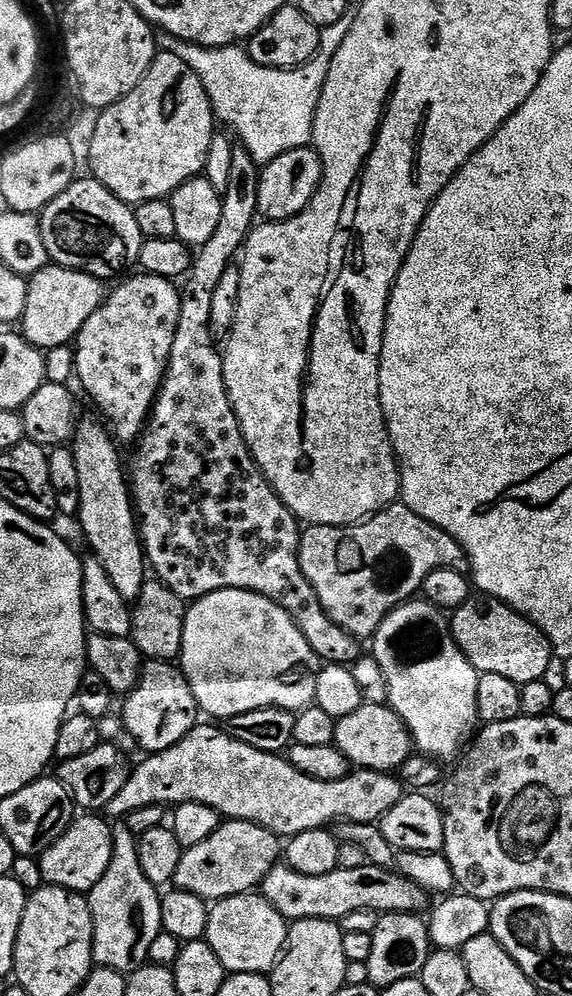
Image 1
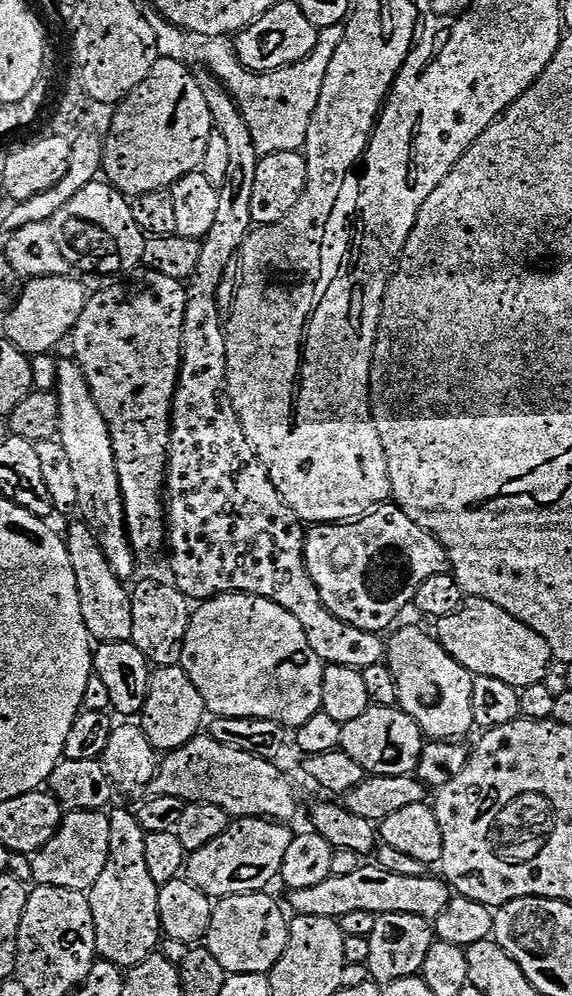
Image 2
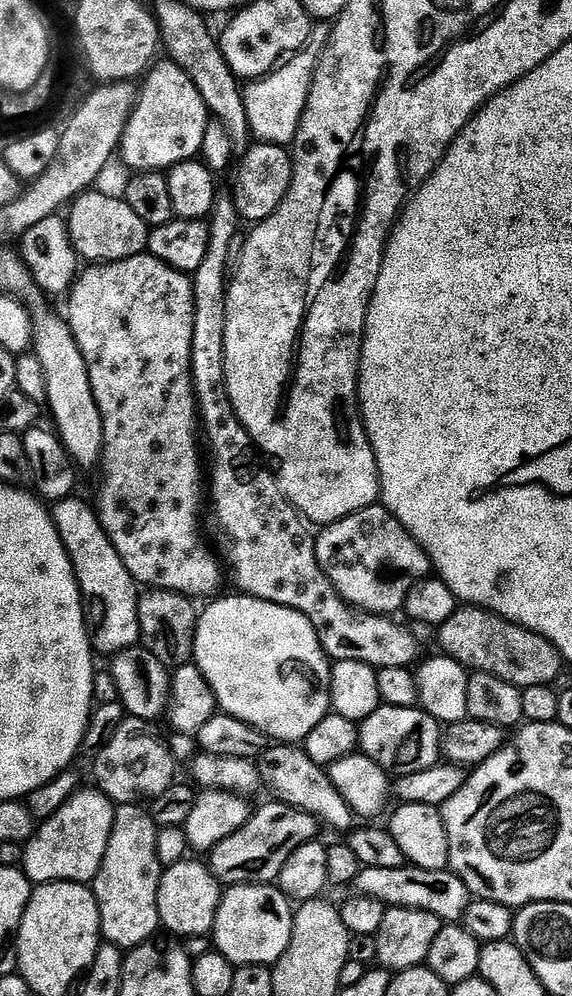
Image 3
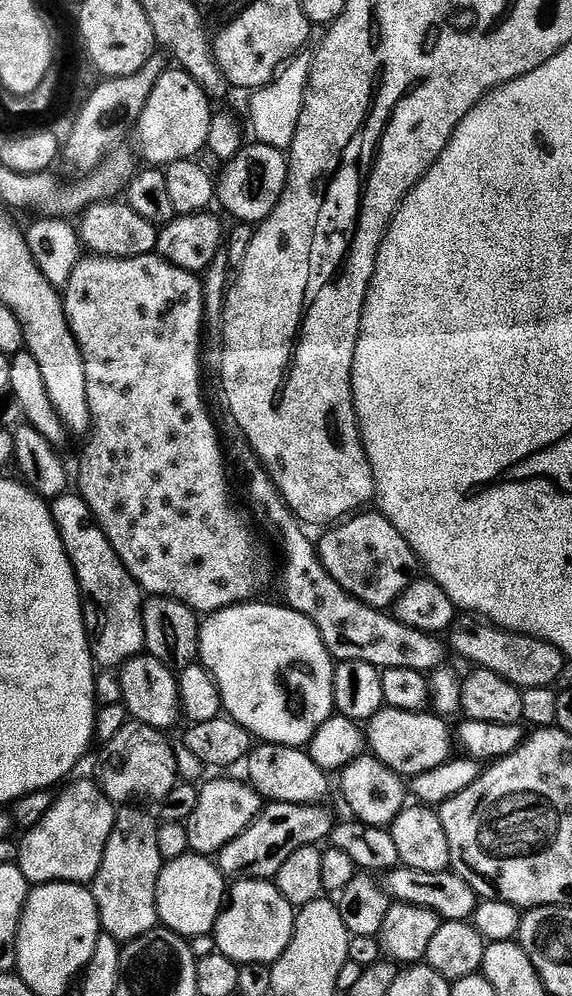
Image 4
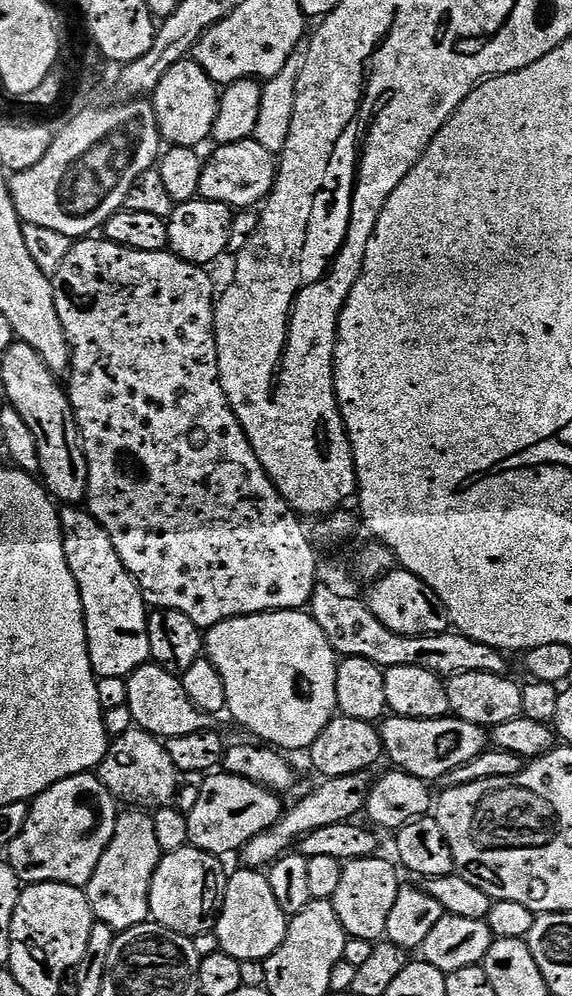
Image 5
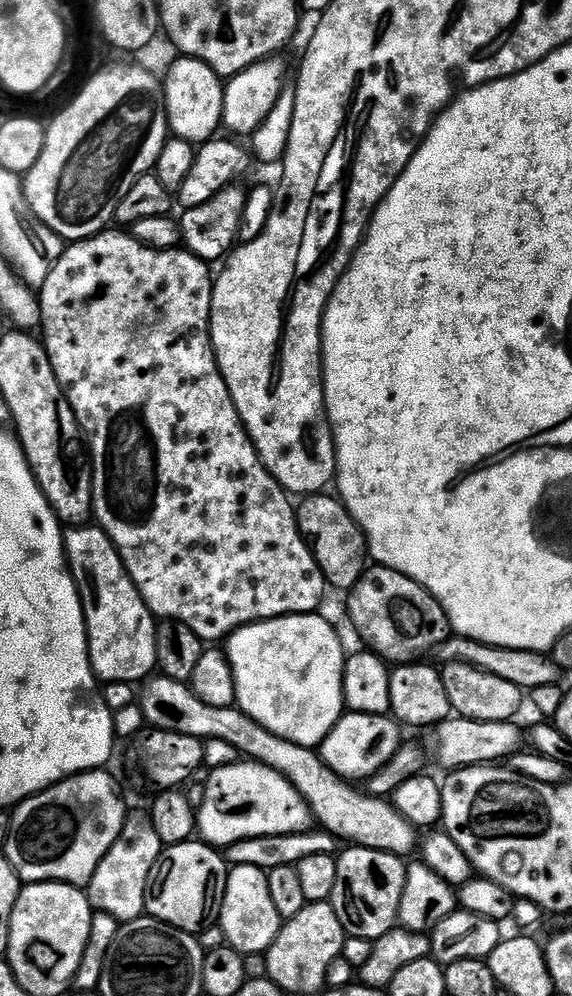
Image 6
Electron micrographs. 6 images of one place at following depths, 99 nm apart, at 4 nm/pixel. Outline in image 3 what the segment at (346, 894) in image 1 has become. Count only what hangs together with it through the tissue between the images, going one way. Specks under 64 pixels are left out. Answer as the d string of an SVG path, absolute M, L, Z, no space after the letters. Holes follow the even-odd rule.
M405 866L386 870L385 868L361 867L354 885L361 896L382 902L388 908L417 908L423 912L434 914L441 922L458 922L463 919L464 912L474 897L467 886L451 870L422 870Z

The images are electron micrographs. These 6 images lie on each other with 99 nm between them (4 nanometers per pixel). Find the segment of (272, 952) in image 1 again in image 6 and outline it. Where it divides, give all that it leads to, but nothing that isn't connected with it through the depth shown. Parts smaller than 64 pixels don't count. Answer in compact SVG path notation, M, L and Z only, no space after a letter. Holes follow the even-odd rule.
M235 865L229 871L226 882L226 894L220 907L218 928L224 931L229 945L239 952L267 953L268 947L280 933L282 921L274 906L274 898L270 898L270 882L268 872L258 866Z

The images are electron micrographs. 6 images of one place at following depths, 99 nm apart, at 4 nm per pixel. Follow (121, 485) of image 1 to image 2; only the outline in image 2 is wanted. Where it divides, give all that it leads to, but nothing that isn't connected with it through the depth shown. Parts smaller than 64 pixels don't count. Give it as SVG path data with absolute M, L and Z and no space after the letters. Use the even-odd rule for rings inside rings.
M57 359L54 393L60 411L58 439L66 450L66 455L70 457L74 483L78 489L76 508L84 515L81 516L83 523L98 538L98 546L102 546L102 554L106 554L110 570L114 570L120 580L131 581L138 561L132 553L132 544L128 541L128 527L124 521L124 503L118 482L118 466L114 462L114 446L110 442L110 430L106 426L106 418L102 418L102 410L98 410L98 402L94 402L94 394L90 394L86 374L75 359Z

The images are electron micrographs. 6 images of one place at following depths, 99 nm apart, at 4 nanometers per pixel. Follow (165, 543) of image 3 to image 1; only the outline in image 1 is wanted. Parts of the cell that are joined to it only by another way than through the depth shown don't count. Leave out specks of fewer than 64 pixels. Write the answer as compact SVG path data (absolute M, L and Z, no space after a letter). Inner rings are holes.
M139 275L133 280L125 279L125 284L104 300L74 341L75 379L80 380L89 398L112 423L111 431L121 445L139 441L147 425L168 368L174 330L178 330L177 285L157 276Z

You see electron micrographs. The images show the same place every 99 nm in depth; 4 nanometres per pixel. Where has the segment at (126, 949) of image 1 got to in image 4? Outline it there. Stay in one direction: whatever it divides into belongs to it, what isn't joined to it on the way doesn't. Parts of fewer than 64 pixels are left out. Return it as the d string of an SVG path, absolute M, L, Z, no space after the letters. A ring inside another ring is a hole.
M124 806L117 811L114 830L106 842L98 874L90 882L96 900L100 927L121 942L138 938L157 927L156 887L166 861L158 850L158 820L140 806Z

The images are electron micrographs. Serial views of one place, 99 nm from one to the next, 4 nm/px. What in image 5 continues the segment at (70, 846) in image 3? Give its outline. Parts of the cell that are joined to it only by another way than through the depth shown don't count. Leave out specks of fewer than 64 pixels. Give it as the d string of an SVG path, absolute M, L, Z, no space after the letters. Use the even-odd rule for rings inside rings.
M99 775L68 776L31 801L22 834L7 845L7 859L28 884L68 884L83 889L114 838L117 815L118 801Z

